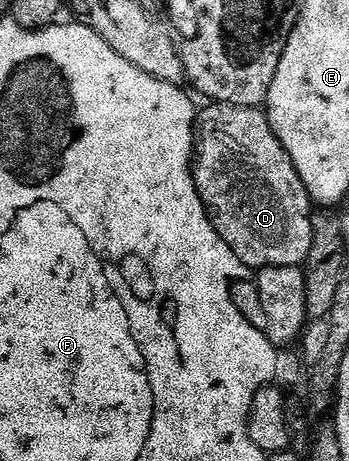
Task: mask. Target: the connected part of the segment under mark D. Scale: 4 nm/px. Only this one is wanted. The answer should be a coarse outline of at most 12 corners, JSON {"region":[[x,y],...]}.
{"region":[[265,110],[196,115],[194,184],[245,267],[302,267],[312,200]]}

